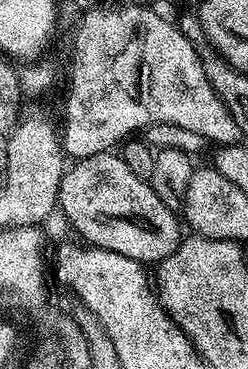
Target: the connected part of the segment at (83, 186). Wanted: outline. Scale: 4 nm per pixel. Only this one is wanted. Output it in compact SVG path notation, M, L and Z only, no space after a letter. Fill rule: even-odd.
M110 150L94 156L81 156L78 161L78 164L70 163L66 167L57 191L57 202L59 212L69 219L70 226L85 239L82 241L86 245L123 254L123 258L137 260L146 266L160 265L162 260L180 246L183 231L181 232L178 213L161 201L149 181L139 178L139 174L134 174L127 167L127 162L123 162L121 155Z

